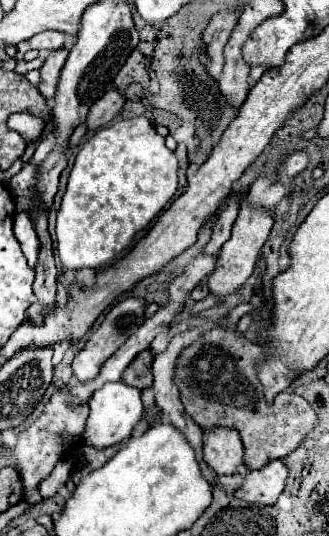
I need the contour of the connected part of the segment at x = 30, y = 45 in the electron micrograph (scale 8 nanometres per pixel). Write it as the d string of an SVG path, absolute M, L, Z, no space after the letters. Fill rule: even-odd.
M45 31L41 35L35 35L23 43L17 45L19 53L25 53L29 49L39 49L39 51L55 51L55 49L61 49L65 45L65 33L61 31Z

